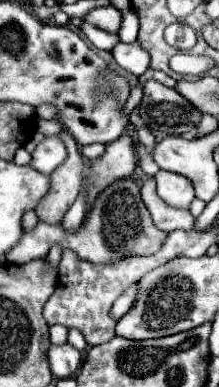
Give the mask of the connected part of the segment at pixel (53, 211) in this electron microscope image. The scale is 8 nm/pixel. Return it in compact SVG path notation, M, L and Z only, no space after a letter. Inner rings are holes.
M62 130L59 133L65 148L67 148L67 160L53 170L49 176L49 192L39 200L35 212L45 222L59 222L67 208L73 204L75 196L81 188L81 172L85 168L85 162L79 154L78 146L73 136Z

